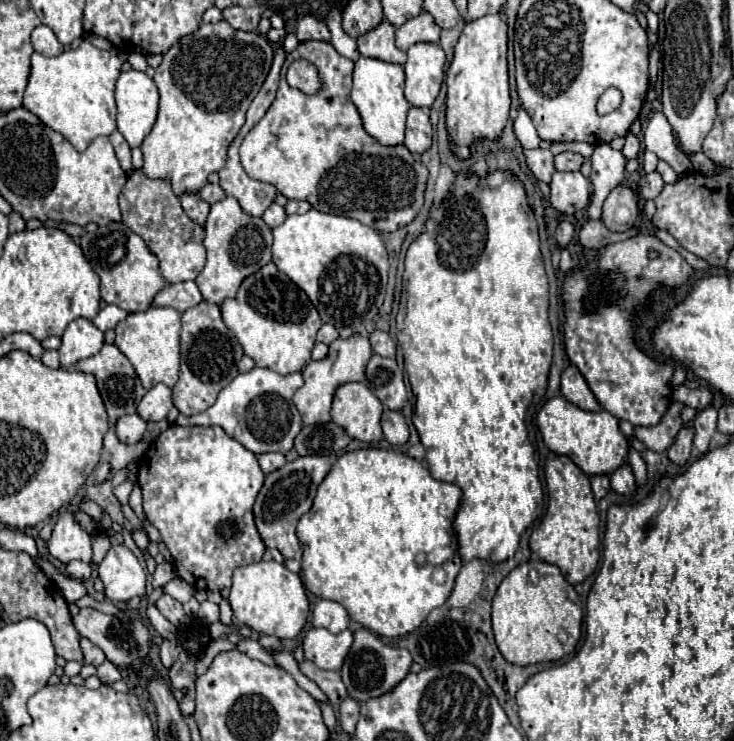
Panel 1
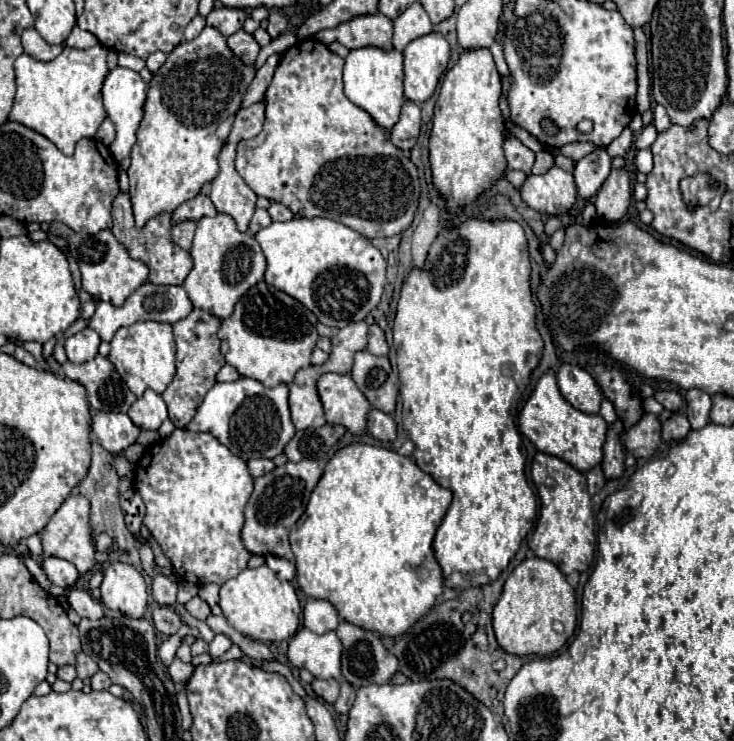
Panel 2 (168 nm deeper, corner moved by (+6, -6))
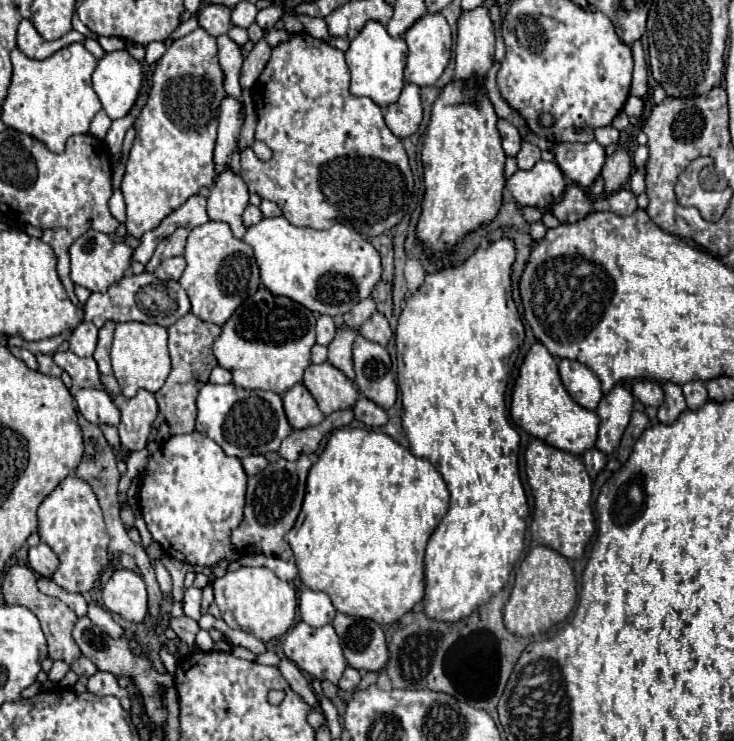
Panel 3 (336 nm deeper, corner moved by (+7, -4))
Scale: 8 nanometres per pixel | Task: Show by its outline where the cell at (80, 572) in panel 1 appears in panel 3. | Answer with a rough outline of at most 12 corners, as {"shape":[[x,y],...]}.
{"shape":[[40,542],[28,550],[28,566],[50,578],[60,564],[58,556]]}

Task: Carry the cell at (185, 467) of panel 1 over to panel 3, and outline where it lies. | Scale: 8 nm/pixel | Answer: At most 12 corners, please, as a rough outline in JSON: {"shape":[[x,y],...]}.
{"shape":[[200,432],[140,476],[164,552],[214,576],[240,556],[246,472]]}

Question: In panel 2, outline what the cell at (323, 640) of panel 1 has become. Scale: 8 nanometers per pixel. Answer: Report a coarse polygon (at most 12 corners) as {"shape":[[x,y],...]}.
{"shape":[[301,628],[287,658],[315,678],[341,676],[335,632]]}

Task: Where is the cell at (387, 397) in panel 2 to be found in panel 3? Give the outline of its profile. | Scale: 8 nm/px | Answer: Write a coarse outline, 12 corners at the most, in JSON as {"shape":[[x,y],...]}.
{"shape":[[358,334],[352,346],[360,394],[388,410],[398,388],[386,348]]}

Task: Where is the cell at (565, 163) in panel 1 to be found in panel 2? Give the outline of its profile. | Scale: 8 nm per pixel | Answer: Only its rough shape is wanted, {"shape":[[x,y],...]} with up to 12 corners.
{"shape":[[547,150],[535,154],[531,174],[545,174],[553,166],[553,154]]}

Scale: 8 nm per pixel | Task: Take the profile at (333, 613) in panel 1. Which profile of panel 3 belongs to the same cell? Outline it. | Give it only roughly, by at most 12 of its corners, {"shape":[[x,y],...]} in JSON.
{"shape":[[300,592],[300,618],[308,626],[330,624],[336,616],[328,594]]}

